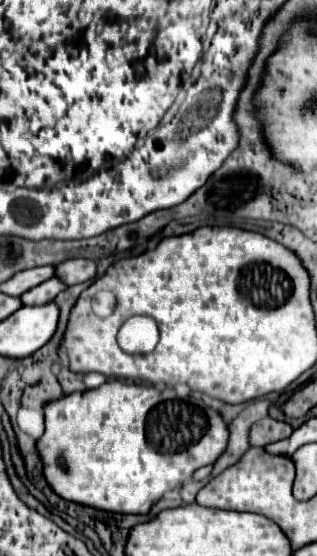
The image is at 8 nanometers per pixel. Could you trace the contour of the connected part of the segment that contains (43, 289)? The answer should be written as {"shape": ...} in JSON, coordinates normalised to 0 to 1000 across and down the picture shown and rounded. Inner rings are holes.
{"shape":[[[155,502],[91,523],[79,523],[60,538],[66,538],[66,549],[136,549],[136,545],[155,545],[180,534],[186,523],[199,523],[205,513],[186,505],[186,502]]]}

